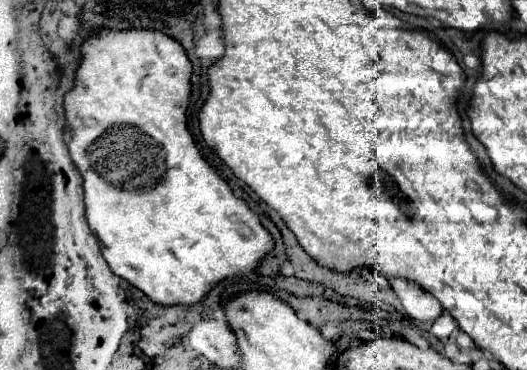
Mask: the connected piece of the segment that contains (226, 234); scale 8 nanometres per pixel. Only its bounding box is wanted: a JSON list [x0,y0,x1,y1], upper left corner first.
[64,28,274,306]

